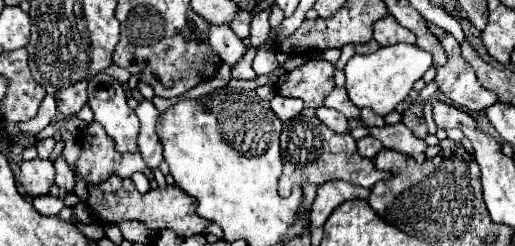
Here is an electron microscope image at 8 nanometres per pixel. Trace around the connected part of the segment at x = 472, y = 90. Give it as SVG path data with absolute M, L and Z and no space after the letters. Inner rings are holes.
M429 24L429 30L439 38L443 50L447 52L447 64L437 66L435 82L439 90L455 104L465 106L469 110L485 110L487 106L497 102L497 96L489 90L483 90L473 68L463 60L459 42L445 30L441 30L435 24Z

